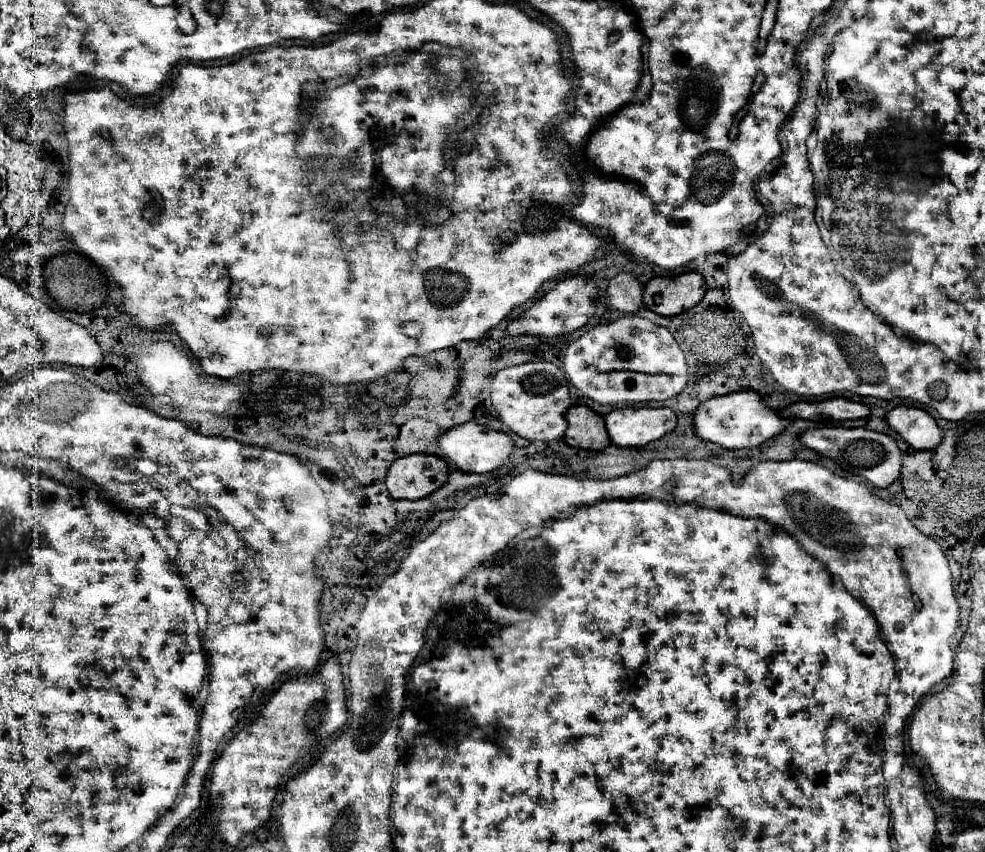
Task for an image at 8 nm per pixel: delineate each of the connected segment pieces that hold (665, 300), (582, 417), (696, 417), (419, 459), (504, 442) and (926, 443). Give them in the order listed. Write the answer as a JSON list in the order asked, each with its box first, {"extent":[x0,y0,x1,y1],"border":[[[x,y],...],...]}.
[{"extent":[644,271,704,317],"border":[[[694,271],[676,277],[654,277],[644,287],[644,305],[658,315],[672,317],[698,305],[704,291],[704,279]]]},{"extent":[564,405,610,451],"border":[[[574,405],[566,411],[566,433],[564,433],[564,441],[570,447],[578,447],[578,449],[594,449],[594,451],[602,451],[610,445],[610,437],[604,425],[604,419],[594,413],[590,407],[586,405]]]},{"extent":[692,391,788,449],"border":[[[736,391],[720,397],[710,397],[702,401],[692,413],[694,433],[702,441],[718,443],[724,449],[752,449],[784,431],[786,425],[788,419],[782,419],[778,411],[762,405],[760,395],[756,391]]]},{"extent":[386,453,448,499],"border":[[[412,453],[396,459],[386,475],[394,499],[422,499],[440,489],[448,479],[448,463],[436,455]]]},{"extent":[438,421,514,473],"border":[[[468,421],[468,423],[452,427],[450,431],[444,431],[438,437],[438,447],[446,455],[452,467],[466,473],[488,473],[508,461],[508,455],[514,451],[514,441],[508,433],[492,431],[492,429],[486,429],[484,425]]]},{"extent":[886,405,942,451],"border":[[[898,405],[886,415],[886,423],[916,451],[936,449],[942,441],[942,429],[922,409]]]}]

